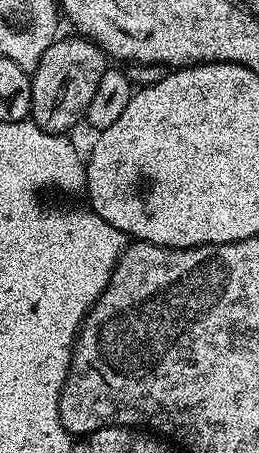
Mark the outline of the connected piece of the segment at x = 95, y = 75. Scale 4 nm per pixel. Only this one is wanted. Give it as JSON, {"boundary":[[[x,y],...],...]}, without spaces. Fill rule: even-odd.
{"boundary":[[[72,35],[73,37],[64,37],[56,39],[45,54],[41,57],[37,69],[32,72],[31,78],[31,121],[45,132],[53,132],[55,134],[66,134],[70,132],[70,128],[79,120],[84,118],[88,105],[99,87],[101,77],[107,68],[109,68],[109,59],[104,51],[89,39],[80,35]]]}

